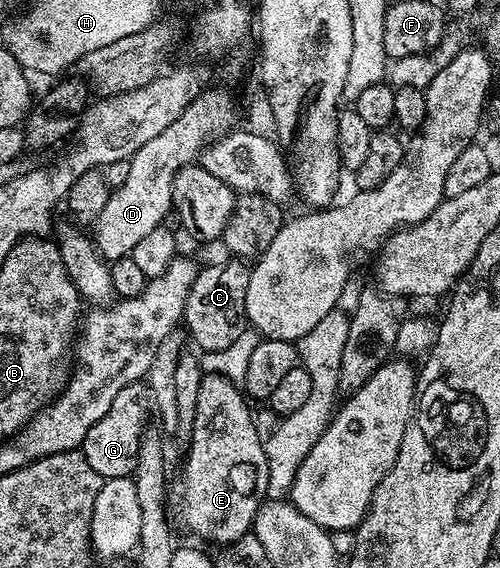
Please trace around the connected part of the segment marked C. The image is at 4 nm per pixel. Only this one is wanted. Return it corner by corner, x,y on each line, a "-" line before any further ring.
235,257
226,261
200,270
183,310
182,322
191,326
192,341
206,353
228,349
245,330
245,291
249,289
251,267

